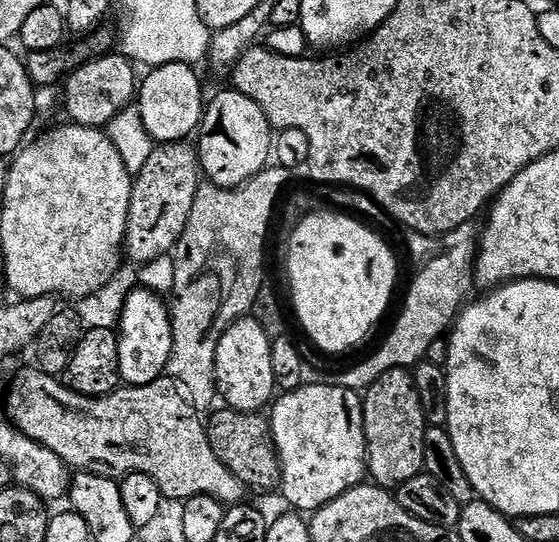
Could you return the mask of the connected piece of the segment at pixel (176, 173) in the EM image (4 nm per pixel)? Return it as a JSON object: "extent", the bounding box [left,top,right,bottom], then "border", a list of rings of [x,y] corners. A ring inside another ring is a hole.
{"extent":[124,142,202,266],"border":[[[169,142],[153,147],[146,164],[136,172],[131,190],[124,252],[134,265],[141,266],[167,257],[175,249],[193,211],[194,196],[202,180],[201,172],[199,151],[193,143]]]}

